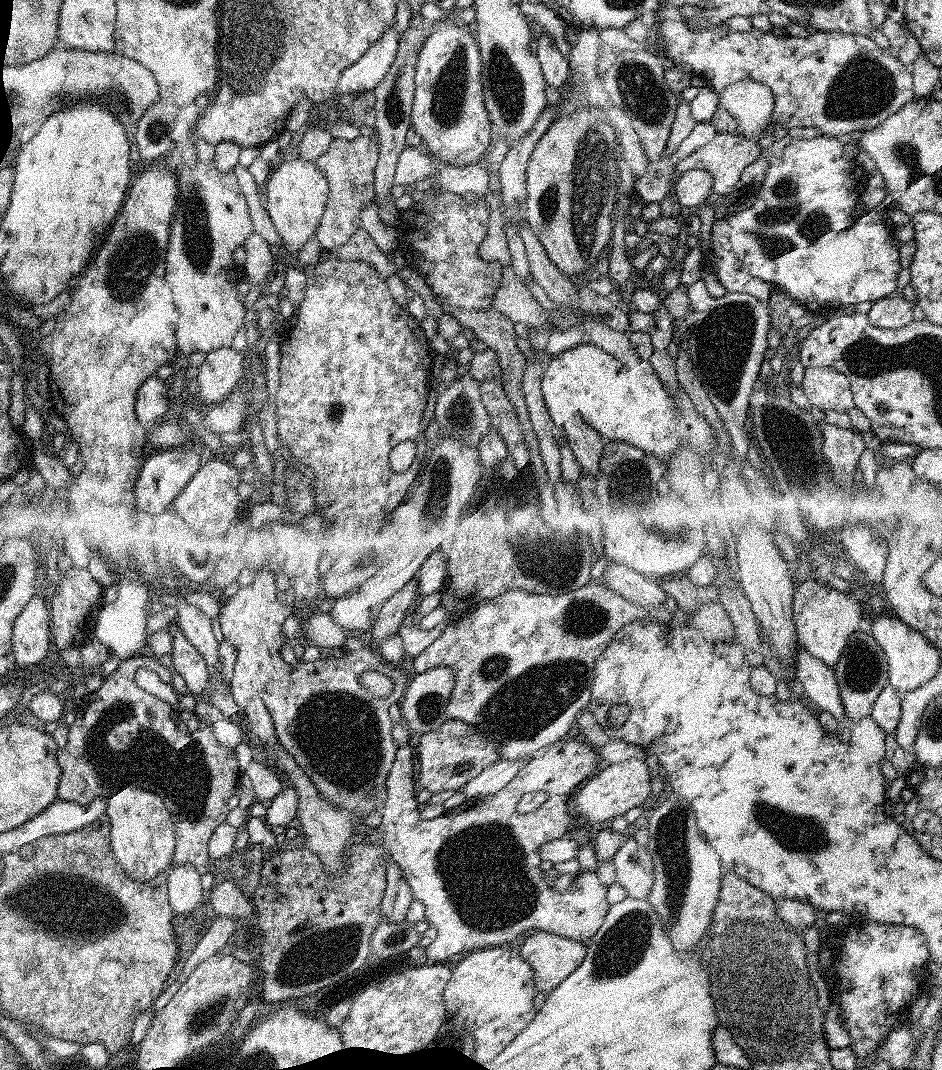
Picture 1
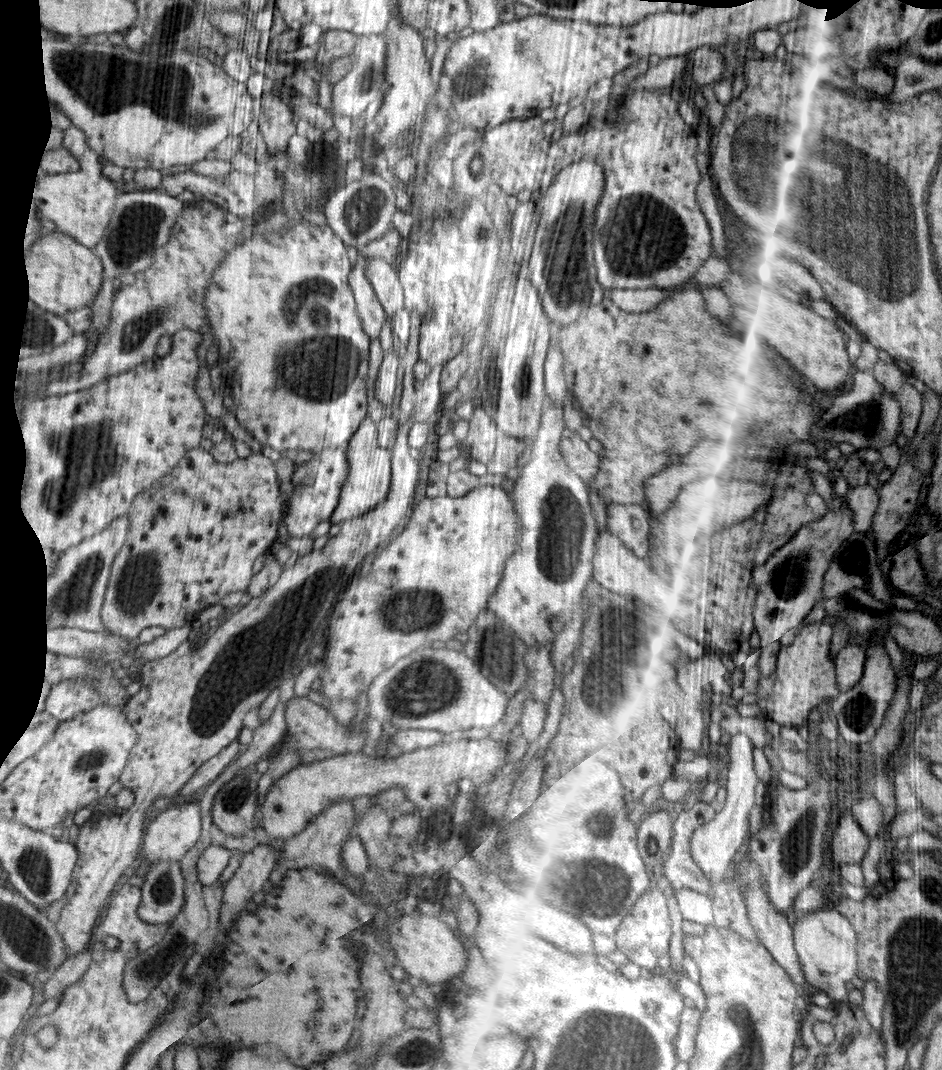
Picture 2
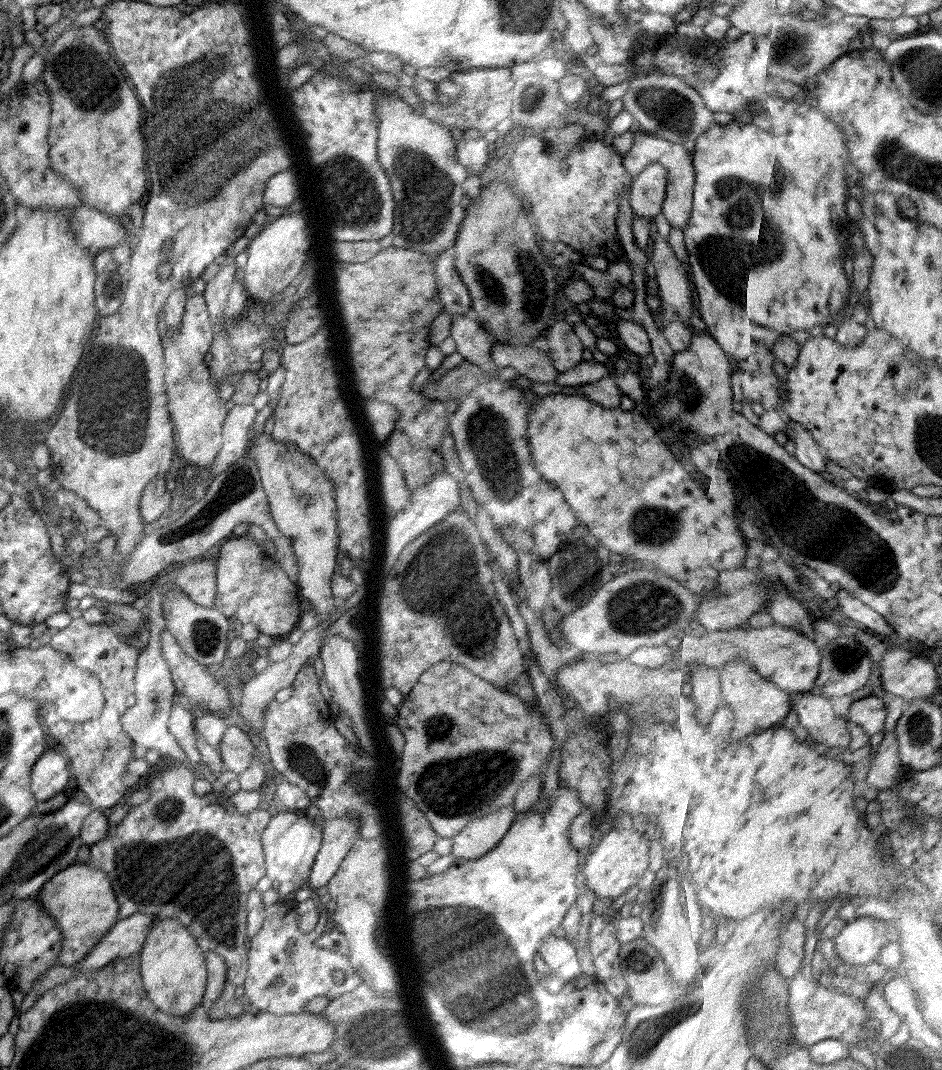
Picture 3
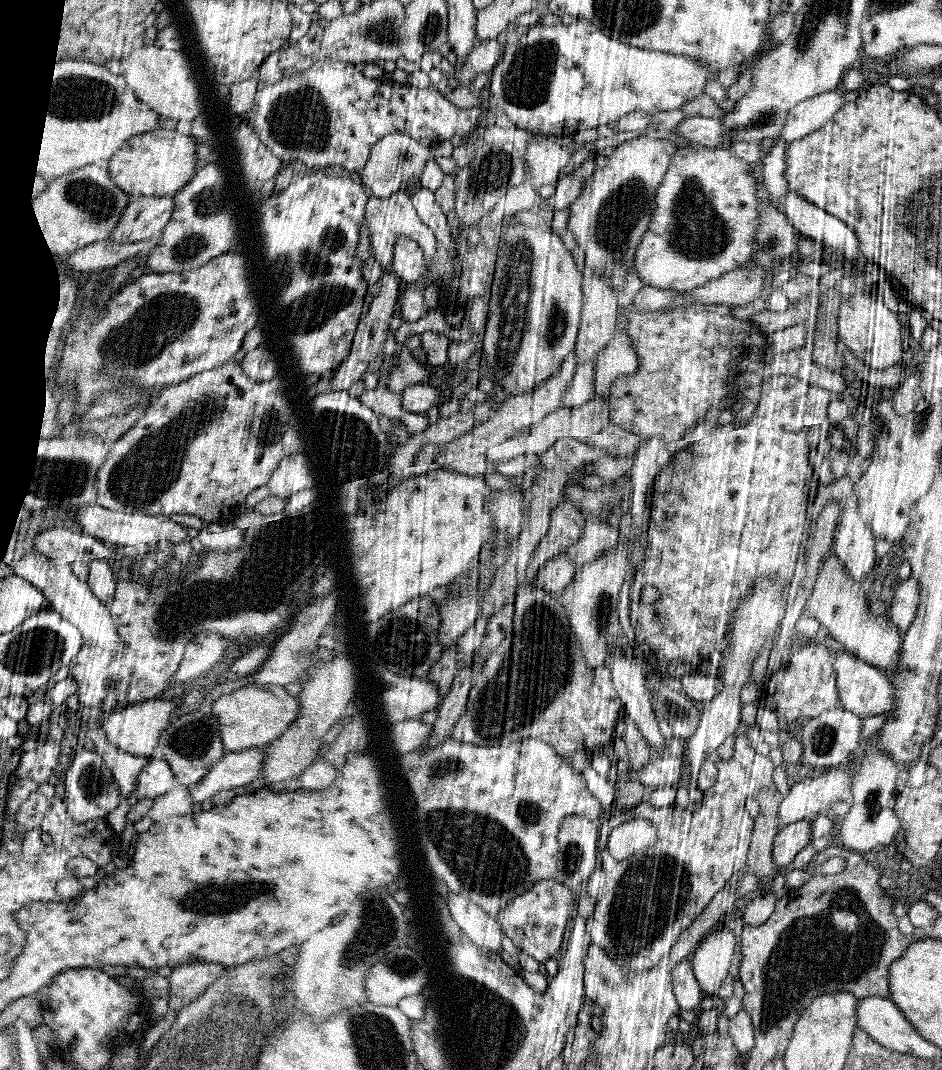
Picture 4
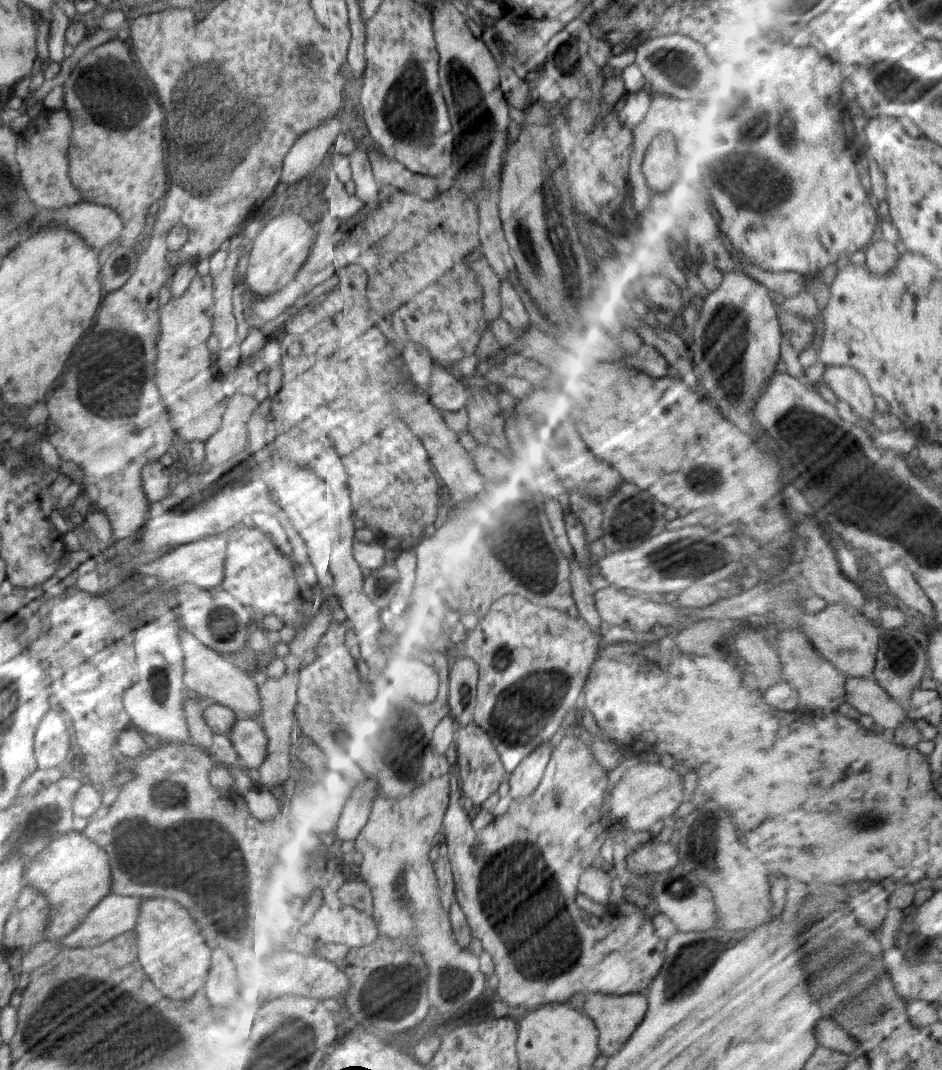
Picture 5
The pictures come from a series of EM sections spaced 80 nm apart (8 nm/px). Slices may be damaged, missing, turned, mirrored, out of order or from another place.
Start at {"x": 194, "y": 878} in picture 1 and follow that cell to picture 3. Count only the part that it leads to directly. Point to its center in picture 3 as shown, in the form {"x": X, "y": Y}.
{"x": 216, "y": 968}

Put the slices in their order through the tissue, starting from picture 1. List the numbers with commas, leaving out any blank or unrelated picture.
1, 4, 5, 3, 2

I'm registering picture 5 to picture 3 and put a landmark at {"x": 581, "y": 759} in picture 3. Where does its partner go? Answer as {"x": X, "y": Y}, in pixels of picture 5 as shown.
{"x": 619, "y": 680}

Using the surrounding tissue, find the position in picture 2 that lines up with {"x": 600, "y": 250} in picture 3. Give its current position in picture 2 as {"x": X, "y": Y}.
{"x": 438, "y": 347}

